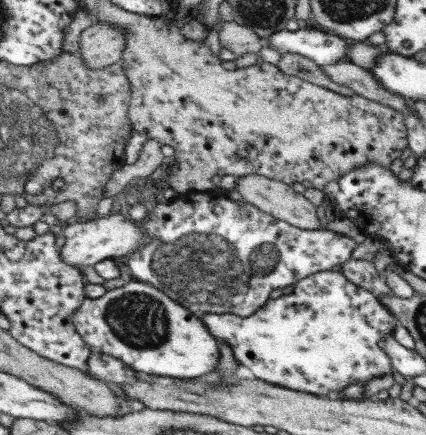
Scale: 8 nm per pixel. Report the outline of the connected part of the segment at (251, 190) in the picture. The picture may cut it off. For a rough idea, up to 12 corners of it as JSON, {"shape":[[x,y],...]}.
{"shape":[[248,174],[246,203],[300,229],[322,228],[314,206],[283,181]]}

